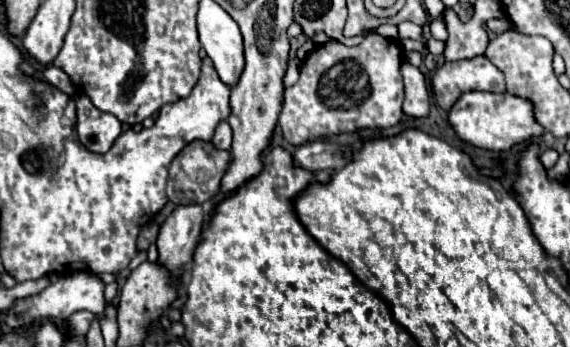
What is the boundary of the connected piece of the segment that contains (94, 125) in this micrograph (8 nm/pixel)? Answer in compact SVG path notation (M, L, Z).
M84 94L76 96L74 100L78 108L76 132L78 132L80 142L90 152L106 154L112 148L114 140L120 136L122 122L114 114L94 108L94 104L90 104L90 98Z

